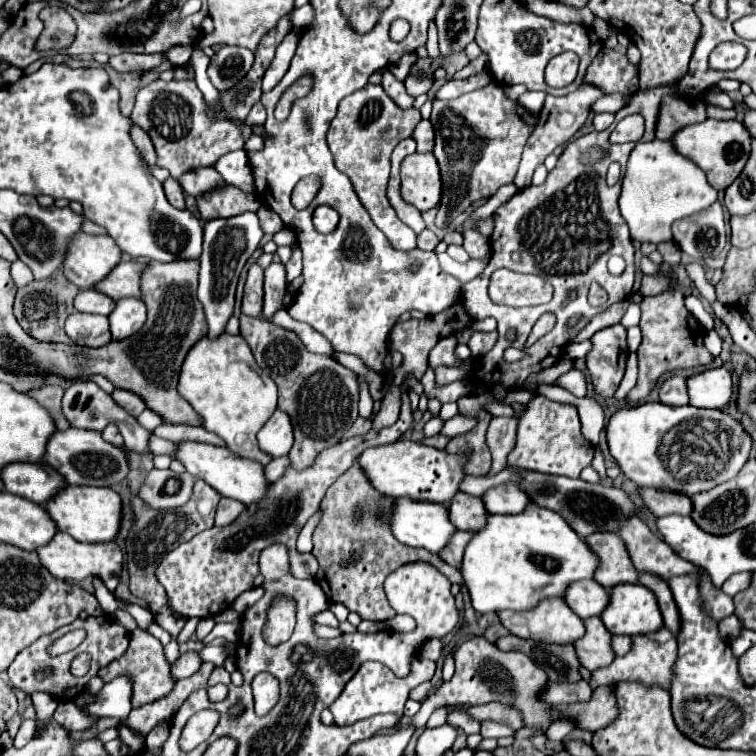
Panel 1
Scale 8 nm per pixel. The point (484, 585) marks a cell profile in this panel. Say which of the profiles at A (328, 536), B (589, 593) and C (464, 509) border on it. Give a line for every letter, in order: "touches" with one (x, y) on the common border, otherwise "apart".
A: touches (461, 576)
B: touches (575, 581)
C: touches (484, 524)

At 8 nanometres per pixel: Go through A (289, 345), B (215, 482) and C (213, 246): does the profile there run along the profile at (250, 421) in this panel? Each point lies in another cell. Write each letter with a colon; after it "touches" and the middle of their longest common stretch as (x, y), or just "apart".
A: touches (261, 368)
B: touches (244, 457)
C: touches (214, 337)

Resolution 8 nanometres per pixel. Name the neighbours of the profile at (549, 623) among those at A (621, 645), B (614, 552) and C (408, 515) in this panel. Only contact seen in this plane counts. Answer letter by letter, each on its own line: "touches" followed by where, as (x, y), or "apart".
A: apart
B: apart
C: apart

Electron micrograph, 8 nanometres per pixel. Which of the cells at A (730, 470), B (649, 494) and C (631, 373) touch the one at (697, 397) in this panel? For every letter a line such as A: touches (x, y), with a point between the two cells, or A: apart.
A: touches (703, 407)
B: apart
C: apart

